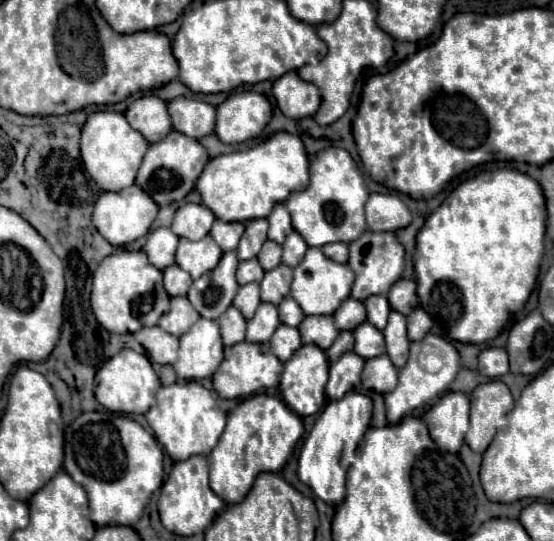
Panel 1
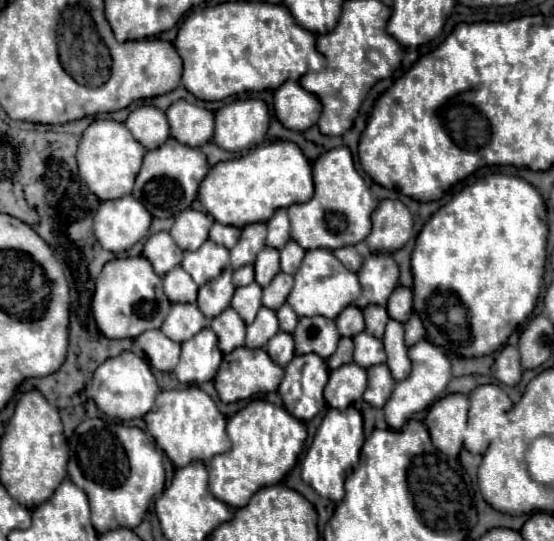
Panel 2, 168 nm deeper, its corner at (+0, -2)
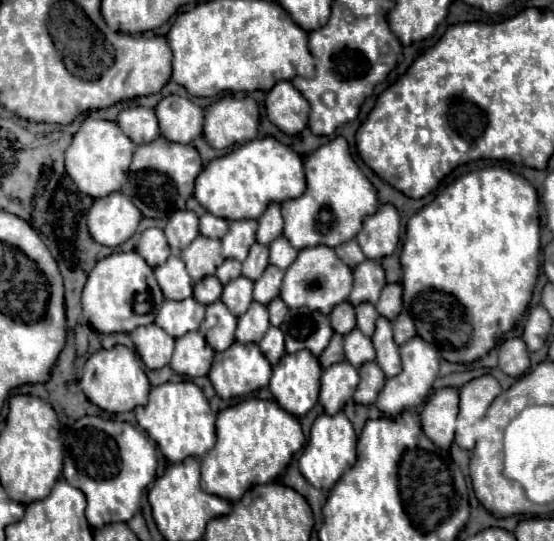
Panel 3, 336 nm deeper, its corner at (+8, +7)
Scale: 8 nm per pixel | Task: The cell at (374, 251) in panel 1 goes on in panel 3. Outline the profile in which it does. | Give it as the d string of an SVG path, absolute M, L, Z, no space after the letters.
M365 260L359 264L359 268L353 270L355 284L349 296L349 302L353 306L359 306L361 302L375 304L379 300L379 292L385 286L385 270L379 260Z

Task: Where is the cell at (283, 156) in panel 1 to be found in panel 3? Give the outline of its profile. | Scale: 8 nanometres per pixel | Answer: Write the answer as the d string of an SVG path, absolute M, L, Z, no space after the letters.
M265 136L241 144L233 152L205 164L203 172L195 180L193 196L213 216L225 220L243 220L259 218L271 202L283 202L301 196L303 188L307 188L307 184L303 180L301 156L279 140Z

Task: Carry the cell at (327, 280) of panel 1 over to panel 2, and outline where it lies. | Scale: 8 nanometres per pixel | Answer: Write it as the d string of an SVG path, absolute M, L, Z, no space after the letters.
M311 249L305 253L299 271L295 273L295 285L287 303L299 317L331 317L335 319L347 305L353 305L361 293L361 285L355 273L351 273L329 249Z

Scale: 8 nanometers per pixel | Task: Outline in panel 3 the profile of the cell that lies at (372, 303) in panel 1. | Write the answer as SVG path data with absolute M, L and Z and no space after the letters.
M359 304L359 308L355 308L357 314L357 328L365 334L365 336L373 336L375 332L375 320L377 320L377 310L373 304Z

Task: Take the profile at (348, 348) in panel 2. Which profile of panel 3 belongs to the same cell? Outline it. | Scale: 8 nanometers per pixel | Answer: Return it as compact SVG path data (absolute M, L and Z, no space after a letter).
M335 332L333 338L331 338L331 342L329 342L329 346L327 346L327 348L323 350L323 354L319 356L319 362L321 362L323 368L329 368L331 364L341 362L341 360L345 360L345 356L343 356L343 336L339 336L339 334Z

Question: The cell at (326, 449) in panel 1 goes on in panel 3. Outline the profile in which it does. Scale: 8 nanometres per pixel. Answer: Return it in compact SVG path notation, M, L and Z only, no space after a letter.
M337 412L335 416L321 414L311 426L309 442L303 448L303 454L299 458L299 470L301 474L319 490L331 490L333 484L341 478L345 470L349 470L356 462L357 435L345 412Z

